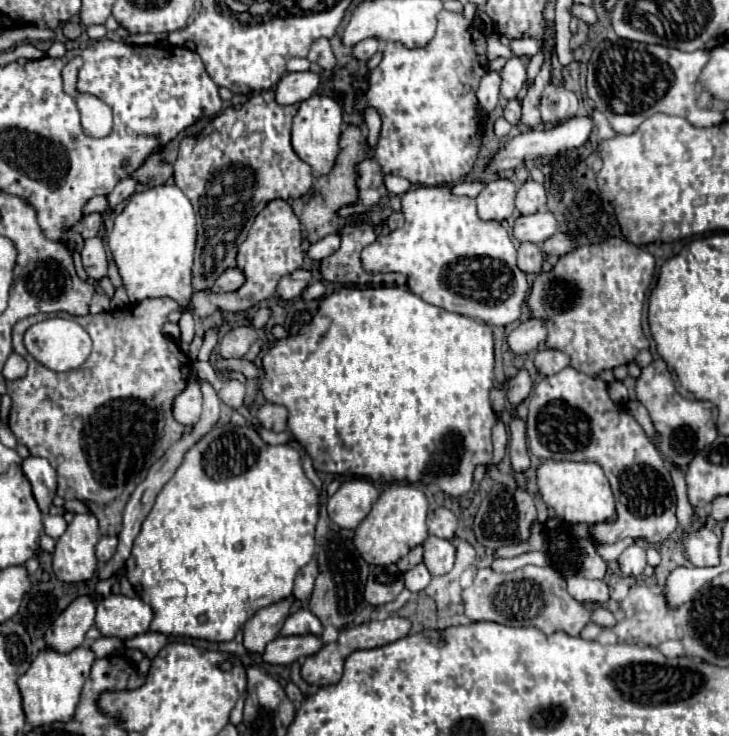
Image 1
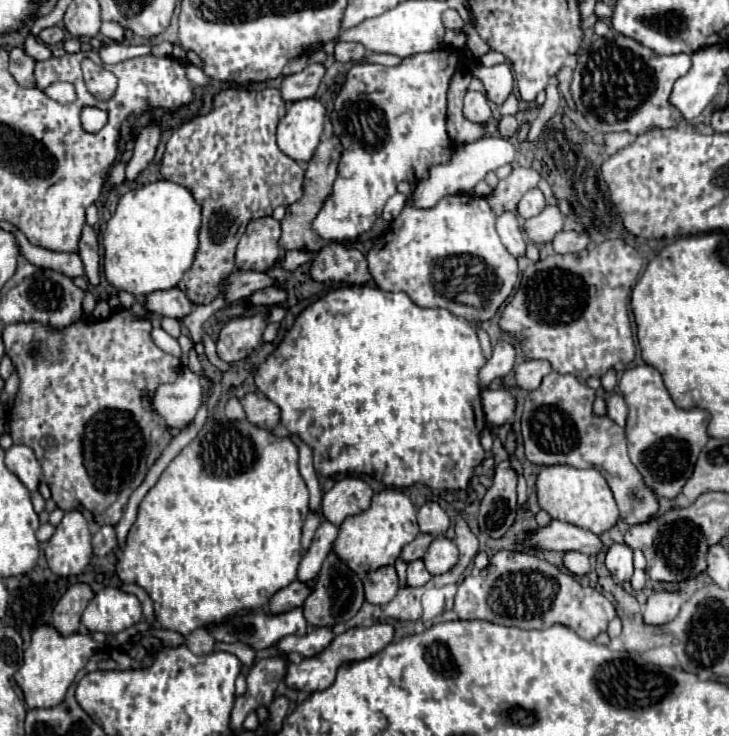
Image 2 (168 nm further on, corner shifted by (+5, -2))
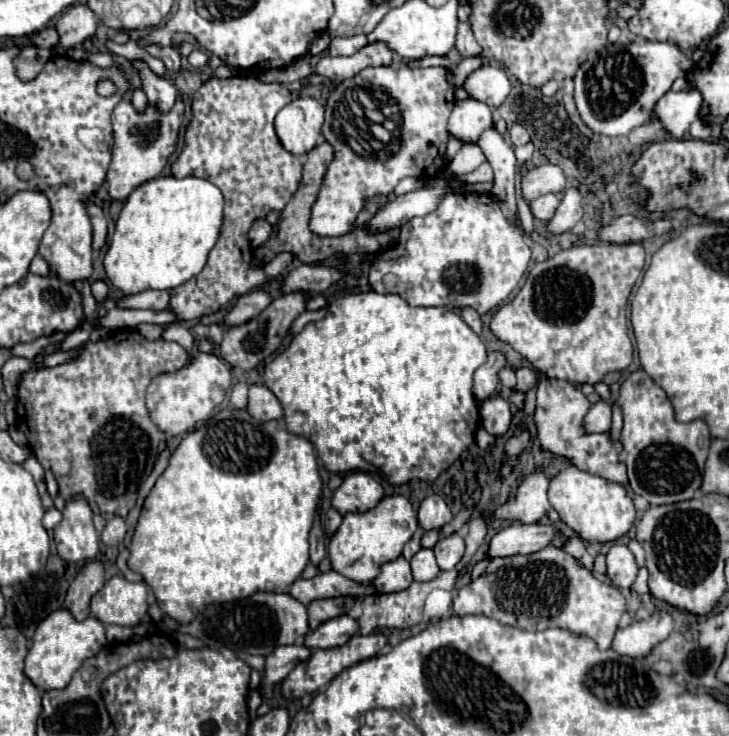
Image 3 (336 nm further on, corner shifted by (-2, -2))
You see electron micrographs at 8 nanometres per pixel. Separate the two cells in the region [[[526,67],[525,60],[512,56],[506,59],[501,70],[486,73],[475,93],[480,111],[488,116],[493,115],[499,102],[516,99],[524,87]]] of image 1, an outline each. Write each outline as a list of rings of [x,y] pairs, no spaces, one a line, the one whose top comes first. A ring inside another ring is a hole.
[[[516,56],[506,59],[500,75],[500,97],[507,102],[517,98],[518,92],[524,87],[526,80],[526,62]]]
[[[490,71],[483,76],[475,97],[479,104],[480,111],[486,115],[493,115],[493,110],[497,108],[497,104],[502,103],[500,97],[500,75],[498,71]]]

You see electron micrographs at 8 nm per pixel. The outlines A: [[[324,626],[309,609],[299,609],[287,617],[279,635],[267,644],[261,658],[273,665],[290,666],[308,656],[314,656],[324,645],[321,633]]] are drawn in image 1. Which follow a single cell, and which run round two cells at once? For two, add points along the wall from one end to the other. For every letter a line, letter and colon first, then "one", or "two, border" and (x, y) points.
A: two, border (280, 636), (306, 632), (319, 636)

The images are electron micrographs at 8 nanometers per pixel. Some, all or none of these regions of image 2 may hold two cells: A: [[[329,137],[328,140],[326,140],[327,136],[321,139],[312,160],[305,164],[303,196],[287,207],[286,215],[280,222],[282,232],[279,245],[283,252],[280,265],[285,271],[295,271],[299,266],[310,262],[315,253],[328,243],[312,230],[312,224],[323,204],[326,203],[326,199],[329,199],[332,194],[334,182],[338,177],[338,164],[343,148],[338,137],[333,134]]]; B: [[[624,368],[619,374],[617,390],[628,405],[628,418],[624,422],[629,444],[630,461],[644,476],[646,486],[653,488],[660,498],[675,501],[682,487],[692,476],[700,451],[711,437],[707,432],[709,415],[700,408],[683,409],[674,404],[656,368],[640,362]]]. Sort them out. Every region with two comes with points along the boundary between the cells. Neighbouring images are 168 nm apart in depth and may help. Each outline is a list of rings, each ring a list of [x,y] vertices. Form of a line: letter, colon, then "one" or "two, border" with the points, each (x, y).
A: two, border (283, 252), (289, 249), (306, 249), (315, 252)
B: one

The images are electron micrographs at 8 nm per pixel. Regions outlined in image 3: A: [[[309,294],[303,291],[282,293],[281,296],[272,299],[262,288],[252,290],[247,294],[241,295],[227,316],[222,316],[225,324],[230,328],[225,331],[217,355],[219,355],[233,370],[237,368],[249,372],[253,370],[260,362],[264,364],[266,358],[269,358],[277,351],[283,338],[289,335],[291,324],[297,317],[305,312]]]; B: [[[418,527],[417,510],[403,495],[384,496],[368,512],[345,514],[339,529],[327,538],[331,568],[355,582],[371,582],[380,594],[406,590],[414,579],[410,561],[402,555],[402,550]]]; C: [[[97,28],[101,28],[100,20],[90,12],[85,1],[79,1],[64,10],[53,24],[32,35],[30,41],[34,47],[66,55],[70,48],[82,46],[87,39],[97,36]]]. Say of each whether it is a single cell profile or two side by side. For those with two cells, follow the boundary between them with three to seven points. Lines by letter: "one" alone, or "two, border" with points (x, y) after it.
A: two, border (272, 299), (255, 317), (230, 327)
B: two, border (401, 555), (385, 562), (379, 568), (372, 583)
C: two, border (53, 24), (52, 26), (58, 36), (53, 50)

